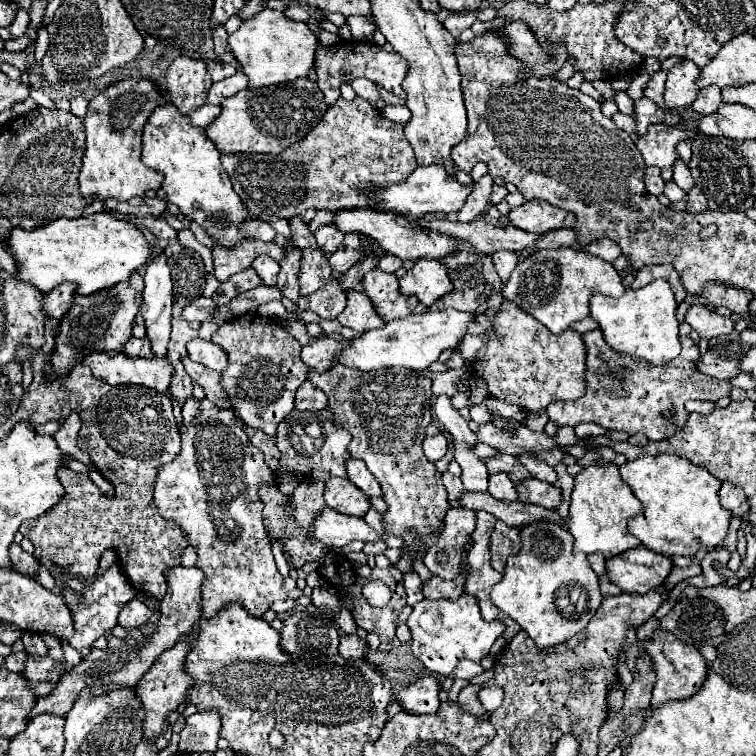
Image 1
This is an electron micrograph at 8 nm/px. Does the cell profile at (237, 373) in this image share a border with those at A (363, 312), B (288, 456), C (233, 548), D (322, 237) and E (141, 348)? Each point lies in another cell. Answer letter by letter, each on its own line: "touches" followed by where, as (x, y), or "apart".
A: apart
B: touches (281, 420)
C: touches (237, 415)
D: apart
E: apart

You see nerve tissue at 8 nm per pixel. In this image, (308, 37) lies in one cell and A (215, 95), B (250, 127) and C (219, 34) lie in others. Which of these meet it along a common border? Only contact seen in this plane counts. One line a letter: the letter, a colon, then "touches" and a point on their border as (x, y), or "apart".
A: touches (245, 76)
B: touches (277, 84)
C: touches (232, 52)

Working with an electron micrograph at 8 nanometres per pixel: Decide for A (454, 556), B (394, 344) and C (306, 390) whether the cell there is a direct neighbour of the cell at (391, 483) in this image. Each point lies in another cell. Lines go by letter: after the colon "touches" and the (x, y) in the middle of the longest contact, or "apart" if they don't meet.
A: touches (446, 514)
B: touches (403, 367)
C: touches (320, 389)

